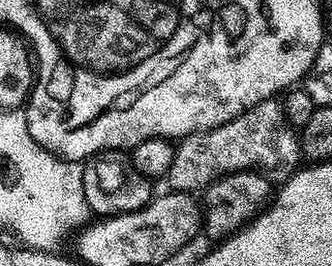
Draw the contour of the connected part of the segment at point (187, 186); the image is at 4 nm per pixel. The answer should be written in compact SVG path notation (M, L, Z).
M273 98L258 102L249 112L205 132L191 132L176 144L174 162L166 177L173 192L203 193L208 185L230 172L261 172L270 182L283 182L302 164L300 138L289 123L284 105Z

